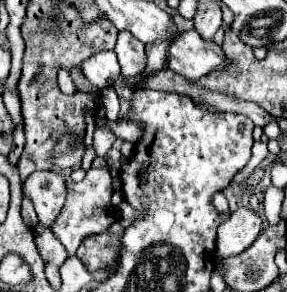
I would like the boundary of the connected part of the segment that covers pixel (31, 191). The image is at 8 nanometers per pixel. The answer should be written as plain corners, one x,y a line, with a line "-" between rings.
34,171
24,181
24,195
34,203
42,225
52,225
64,207
66,181
58,171

